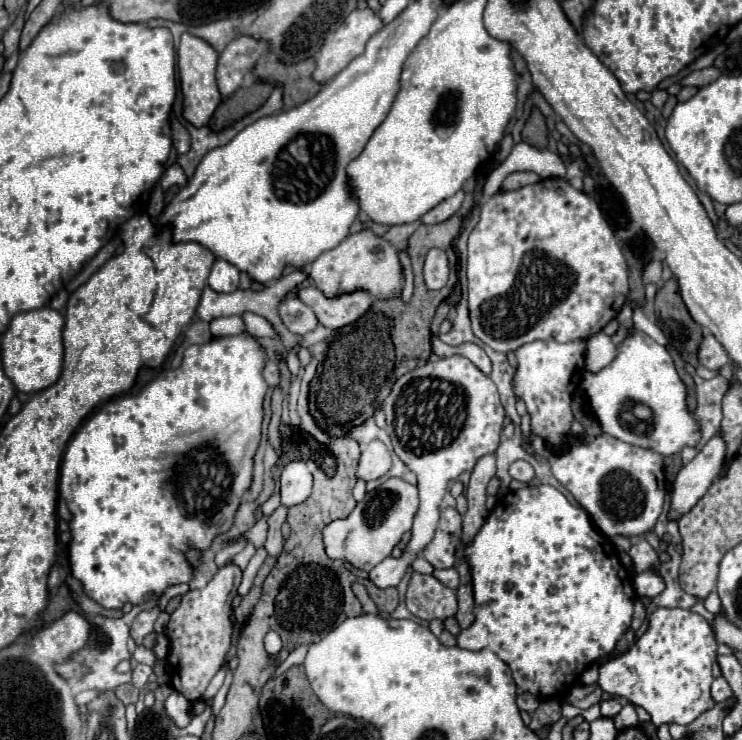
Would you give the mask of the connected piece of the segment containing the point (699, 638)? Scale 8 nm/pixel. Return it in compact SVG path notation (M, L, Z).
M658 607L648 621L646 633L620 657L612 657L600 665L598 685L612 697L626 697L630 703L644 707L652 723L692 723L700 713L716 703L710 695L712 663L716 661L716 639L710 623L698 613L684 609Z

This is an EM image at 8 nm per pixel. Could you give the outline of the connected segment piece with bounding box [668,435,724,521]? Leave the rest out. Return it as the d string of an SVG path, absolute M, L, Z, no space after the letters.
M714 435L698 455L680 469L672 497L670 497L670 511L668 519L678 521L684 517L708 491L714 477L724 467L724 441L720 435Z

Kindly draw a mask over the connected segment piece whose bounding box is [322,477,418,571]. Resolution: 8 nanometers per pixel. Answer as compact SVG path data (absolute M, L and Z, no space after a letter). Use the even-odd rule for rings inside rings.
M390 477L376 491L356 503L354 511L344 519L334 519L322 527L324 549L330 559L346 561L360 571L372 571L400 543L402 535L412 529L414 513L418 511L418 489L404 479Z

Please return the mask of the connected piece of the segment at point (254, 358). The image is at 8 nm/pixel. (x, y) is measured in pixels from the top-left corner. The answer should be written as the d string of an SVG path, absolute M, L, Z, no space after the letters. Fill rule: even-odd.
M234 335L234 337L216 337L210 343L204 345L190 345L184 351L182 365L174 371L162 371L150 385L146 385L140 393L124 395L118 399L108 401L102 405L92 417L88 417L82 427L76 431L72 441L68 443L68 449L62 458L62 473L60 473L60 485L58 491L66 499L68 509L72 513L70 521L70 567L72 575L82 581L84 593L100 603L106 609L120 609L124 603L138 605L142 603L150 593L162 595L168 585L186 583L192 579L192 567L186 563L184 553L188 547L206 549L210 547L212 539L226 531L232 525L232 517L240 505L242 495L250 487L252 479L252 457L260 443L260 425L262 425L262 399L266 395L268 383L262 377L264 367L264 351L250 335Z

